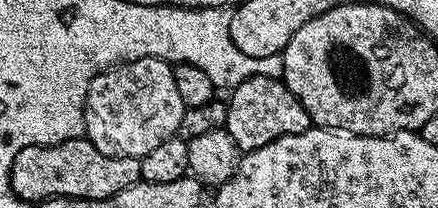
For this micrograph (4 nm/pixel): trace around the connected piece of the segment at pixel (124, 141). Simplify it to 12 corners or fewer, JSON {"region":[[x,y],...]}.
{"region":[[158,57],[91,81],[86,140],[103,155],[153,148],[153,87],[174,77]]}

